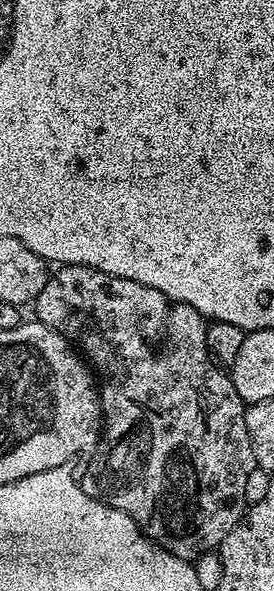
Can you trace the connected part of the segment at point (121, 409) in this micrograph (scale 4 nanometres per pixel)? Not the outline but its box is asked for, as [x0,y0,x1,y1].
[35,264,255,560]

